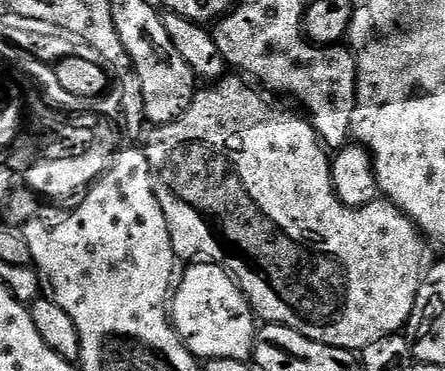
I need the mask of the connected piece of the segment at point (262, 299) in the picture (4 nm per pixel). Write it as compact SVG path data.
M229 73L212 85L202 86L186 111L175 121L154 126L153 132L149 135L149 144L144 144L143 150L149 159L153 174L153 188L163 209L163 217L167 217L171 245L178 260L218 263L237 280L241 292L245 294L245 299L253 308L254 316L258 320L290 327L303 333L303 337L311 341L359 353L367 345L371 345L371 341L379 341L379 337L398 334L402 330L401 326L408 319L410 322L414 318L417 309L417 294L421 288L423 268L426 266L426 240L423 238L421 228L408 215L404 215L394 203L388 201L376 201L362 207L349 207L344 204L333 188L333 164L330 152L308 118L302 117L296 110L284 111L281 107L272 107L256 86L253 88L248 85L253 86L244 78Z

